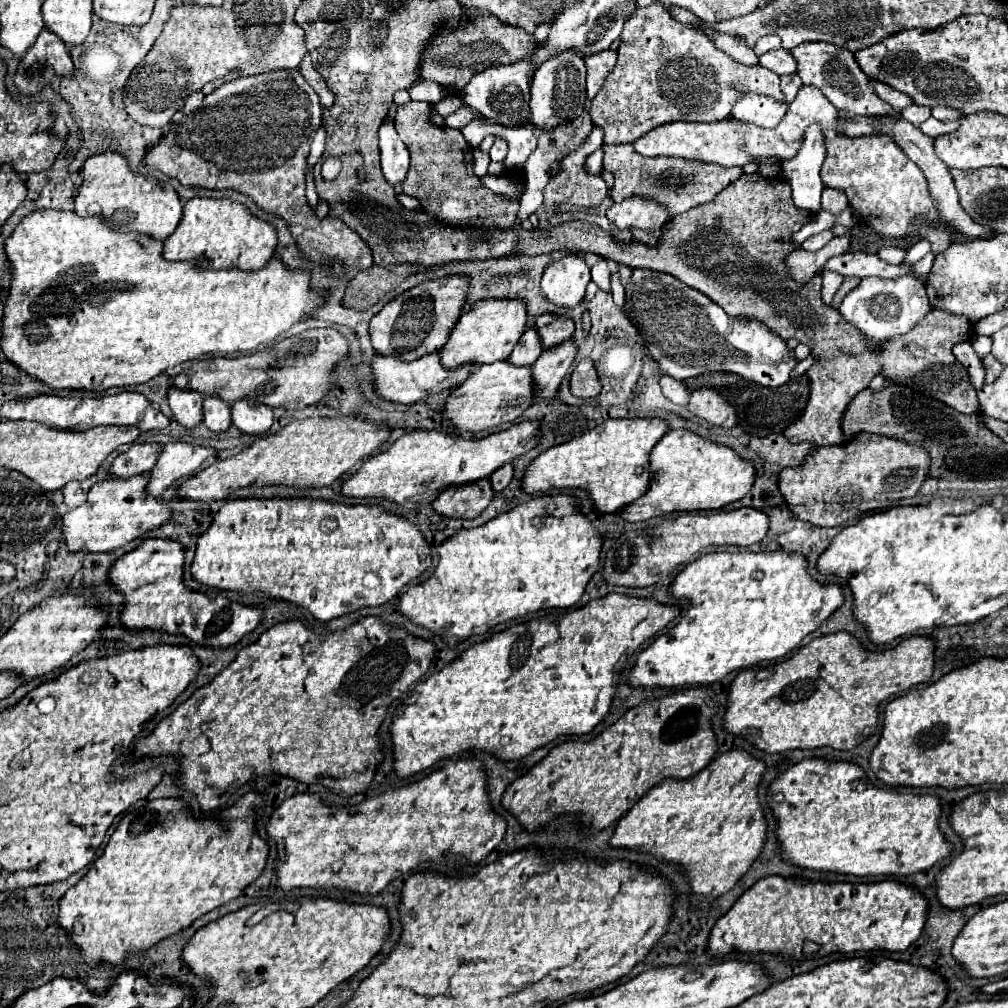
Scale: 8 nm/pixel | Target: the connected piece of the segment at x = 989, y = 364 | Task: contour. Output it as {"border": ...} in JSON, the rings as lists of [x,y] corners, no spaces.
{"border":[[[992,354],[986,356],[982,362],[984,362],[984,368],[986,368],[986,384],[992,384],[992,382],[1000,376],[1002,364],[1000,364]]]}

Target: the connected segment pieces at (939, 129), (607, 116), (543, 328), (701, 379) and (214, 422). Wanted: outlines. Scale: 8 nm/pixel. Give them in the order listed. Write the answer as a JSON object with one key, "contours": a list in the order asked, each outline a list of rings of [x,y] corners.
{"contours":[[[[932,116],[919,126],[926,135],[935,138],[942,134],[954,132],[958,128],[958,122],[943,123]]],[[[650,4],[646,8],[636,6],[624,24],[620,40],[618,64],[602,90],[590,102],[592,122],[604,130],[604,144],[632,144],[652,128],[668,122],[726,120],[742,92],[758,92],[784,102],[778,74],[762,66],[746,66],[732,60],[732,56],[724,56],[724,52],[720,52],[720,48],[716,48],[702,30],[678,24],[660,4]]],[[[552,314],[538,316],[534,328],[540,336],[544,350],[554,348],[554,346],[570,340],[572,334],[574,334],[574,322],[570,318],[558,318],[558,316],[552,316]]],[[[706,372],[696,378],[688,378],[684,384],[688,386],[688,390],[698,390],[698,388],[706,386],[706,388],[712,388],[712,390],[724,394],[724,398],[728,398],[730,404],[736,408],[738,426],[750,436],[780,434],[794,420],[798,420],[798,416],[804,412],[804,406],[808,402],[808,376],[806,374],[790,380],[788,384],[784,384],[780,388],[766,388],[766,390],[758,384],[750,384],[744,378],[740,378],[736,374],[728,374],[728,372]]],[[[206,398],[204,400],[204,420],[202,424],[212,432],[226,432],[232,424],[230,420],[230,406],[224,400]]]]}

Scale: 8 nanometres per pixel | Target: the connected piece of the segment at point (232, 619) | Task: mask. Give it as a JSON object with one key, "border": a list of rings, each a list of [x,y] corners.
{"border":[[[144,540],[136,550],[118,558],[110,570],[108,580],[114,590],[124,594],[120,624],[126,630],[162,630],[168,634],[184,634],[194,644],[208,648],[234,646],[244,634],[254,630],[260,622],[262,610],[252,610],[228,602],[226,598],[210,600],[202,592],[192,592],[182,582],[184,550],[174,540]]]}

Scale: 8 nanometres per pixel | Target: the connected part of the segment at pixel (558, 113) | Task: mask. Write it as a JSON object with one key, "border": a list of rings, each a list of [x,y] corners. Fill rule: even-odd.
{"border":[[[564,52],[560,56],[544,62],[532,82],[532,100],[528,122],[540,130],[554,130],[560,124],[572,122],[586,108],[586,66],[574,52]]]}

